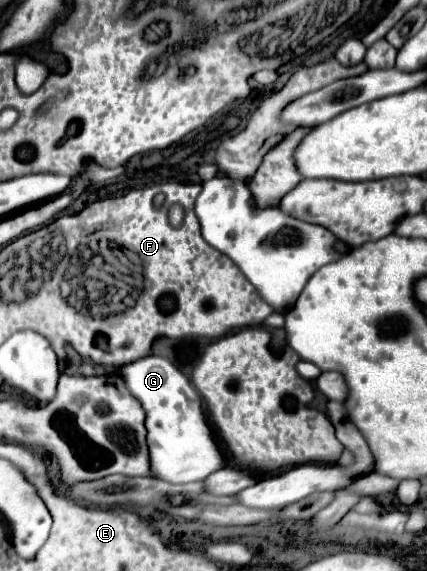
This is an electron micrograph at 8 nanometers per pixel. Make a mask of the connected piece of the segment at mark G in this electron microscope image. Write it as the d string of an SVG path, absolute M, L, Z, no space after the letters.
M148 356L120 368L120 376L146 412L144 426L148 430L152 476L172 484L186 484L200 482L224 466L224 456L202 412L202 400L176 364L162 356Z

